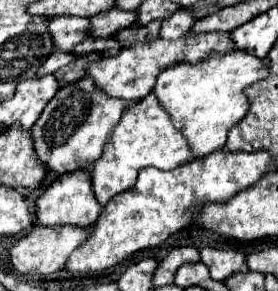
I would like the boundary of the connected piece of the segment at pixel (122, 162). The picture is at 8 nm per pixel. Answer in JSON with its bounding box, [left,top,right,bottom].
[91,94,195,206]

